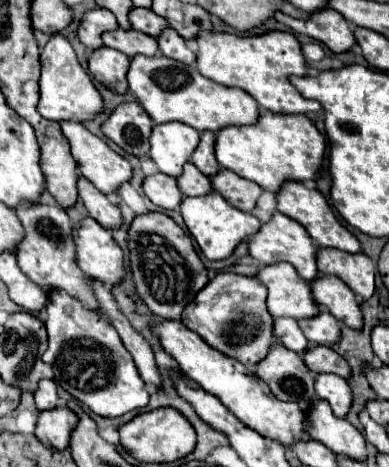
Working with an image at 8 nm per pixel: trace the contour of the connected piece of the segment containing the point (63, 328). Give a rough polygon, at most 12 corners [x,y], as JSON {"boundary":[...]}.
{"boundary":[[60,288],[42,360],[100,416],[148,404],[118,332]]}

